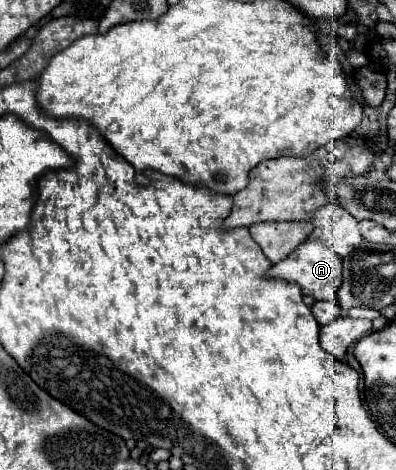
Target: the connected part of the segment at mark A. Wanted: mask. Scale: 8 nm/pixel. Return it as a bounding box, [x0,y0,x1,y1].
[268,239,342,299]

